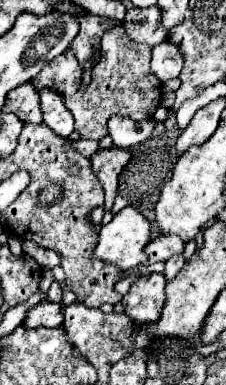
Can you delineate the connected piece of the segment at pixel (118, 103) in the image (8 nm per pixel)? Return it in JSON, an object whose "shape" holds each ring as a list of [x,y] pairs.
{"shape":[[[116,26],[102,36],[102,80],[100,76],[92,76],[90,86],[84,88],[80,76],[82,68],[78,66],[78,60],[74,58],[74,54],[66,52],[60,54],[60,58],[54,58],[50,64],[46,64],[42,72],[36,78],[32,78],[36,90],[48,86],[56,88],[64,96],[64,104],[76,120],[76,130],[80,138],[104,138],[108,134],[106,122],[114,114],[132,118],[136,122],[148,120],[160,104],[162,82],[150,72],[150,46],[138,46],[130,42],[122,26]]]}

